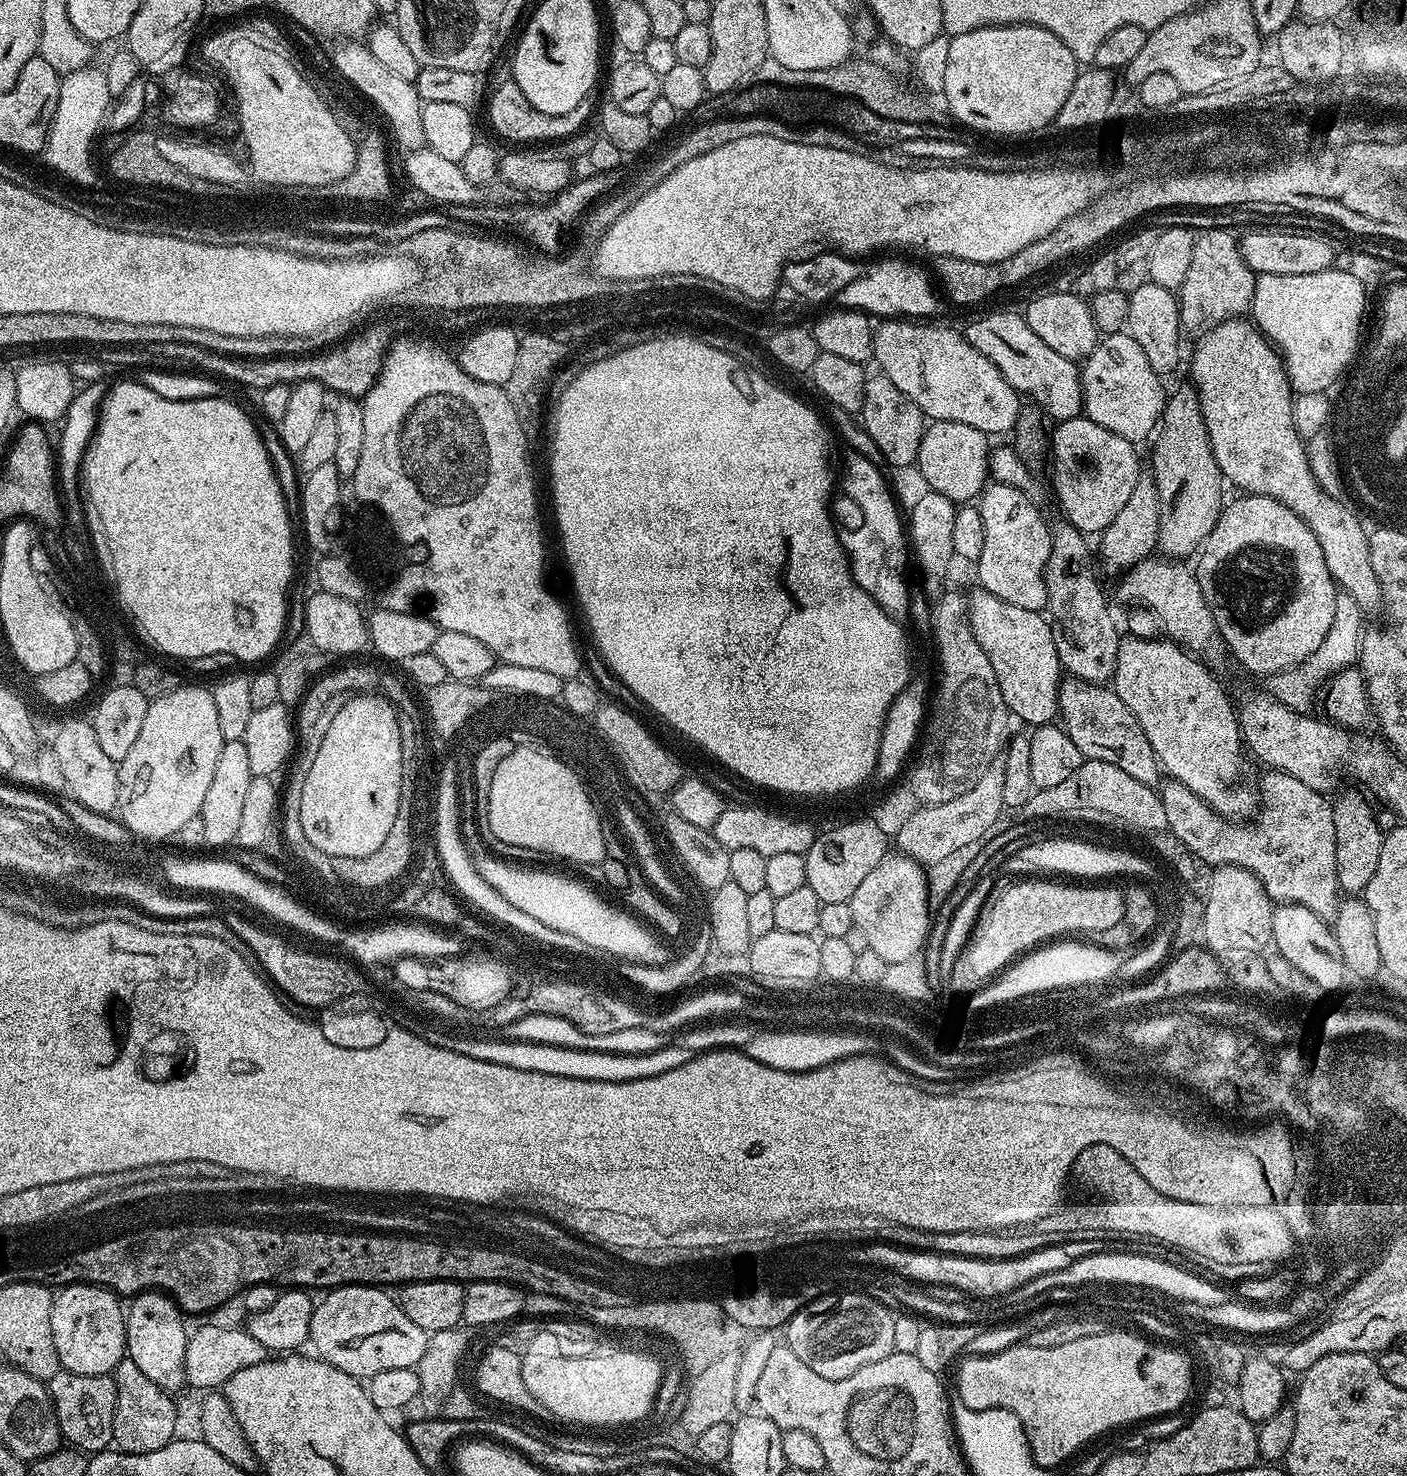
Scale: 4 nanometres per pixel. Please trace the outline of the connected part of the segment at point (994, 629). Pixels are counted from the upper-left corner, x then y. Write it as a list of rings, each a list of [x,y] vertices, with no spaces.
[[[977,587],[976,593],[968,596],[968,617],[970,618],[970,626],[974,630],[974,638],[978,638],[978,646],[982,646],[982,650],[986,650],[986,658],[990,658],[990,666],[994,666],[994,674],[998,678],[998,690],[1002,690],[1002,698],[1006,702],[1009,713],[1013,717],[1016,716],[1020,720],[1025,720],[1028,726],[1039,726],[1041,724],[1050,724],[1057,719],[1060,710],[1060,682],[1062,679],[1062,669],[1060,659],[1058,658],[1058,650],[1054,646],[1054,634],[1052,633],[1051,623],[1041,613],[1034,610],[1022,610],[1022,606],[1010,606],[1010,602],[1002,602],[1002,598],[998,598],[994,594],[990,594],[985,588]]]

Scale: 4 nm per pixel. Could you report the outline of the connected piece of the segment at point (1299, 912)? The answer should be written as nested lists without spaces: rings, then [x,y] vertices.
[[[1276,904],[1273,910],[1273,930],[1271,941],[1277,944],[1278,950],[1291,965],[1310,978],[1313,982],[1318,982],[1326,994],[1332,994],[1335,988],[1340,988],[1346,979],[1344,963],[1342,962],[1342,950],[1338,950],[1336,935],[1333,934],[1329,921],[1318,918],[1314,910],[1310,910],[1301,904]]]

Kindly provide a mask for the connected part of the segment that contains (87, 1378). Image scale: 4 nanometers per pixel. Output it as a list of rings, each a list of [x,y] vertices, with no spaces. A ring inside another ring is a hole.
[[[61,1370],[47,1380],[46,1387],[60,1435],[71,1447],[85,1454],[95,1454],[105,1451],[112,1444],[116,1387],[111,1375],[74,1374]]]

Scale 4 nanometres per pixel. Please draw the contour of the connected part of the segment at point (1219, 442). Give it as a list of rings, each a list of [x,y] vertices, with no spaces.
[[[1244,318],[1224,320],[1218,326],[1208,329],[1197,340],[1200,341],[1192,352],[1190,380],[1196,387],[1206,433],[1223,479],[1229,485],[1232,483],[1234,487],[1240,488],[1236,490],[1241,493],[1269,496],[1282,502],[1290,510],[1294,510],[1298,518],[1306,521],[1314,538],[1318,538],[1318,546],[1322,546],[1326,566],[1336,579],[1339,591],[1350,594],[1350,598],[1358,602],[1365,617],[1372,618],[1377,609],[1384,608],[1384,595],[1378,582],[1378,574],[1374,574],[1374,562],[1370,562],[1369,529],[1360,525],[1359,518],[1342,501],[1335,500],[1332,494],[1321,488],[1316,475],[1312,473],[1309,449],[1304,449],[1307,448],[1305,441],[1300,439],[1294,426],[1294,389],[1288,380],[1288,372],[1284,369],[1279,351],[1255,324]]]

